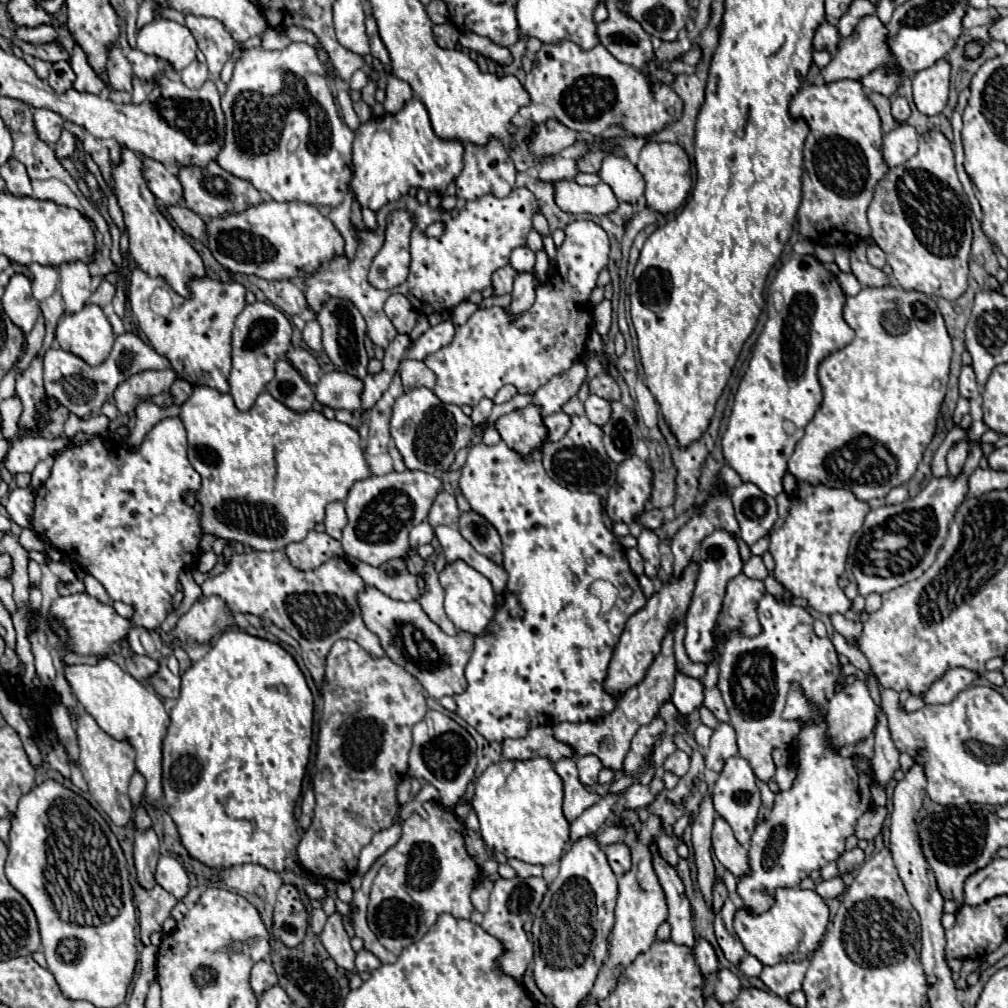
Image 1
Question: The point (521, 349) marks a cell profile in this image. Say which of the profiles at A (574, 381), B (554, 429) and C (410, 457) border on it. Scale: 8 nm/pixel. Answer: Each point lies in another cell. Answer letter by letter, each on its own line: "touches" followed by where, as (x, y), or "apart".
A: touches (555, 375)
B: apart
C: touches (444, 401)

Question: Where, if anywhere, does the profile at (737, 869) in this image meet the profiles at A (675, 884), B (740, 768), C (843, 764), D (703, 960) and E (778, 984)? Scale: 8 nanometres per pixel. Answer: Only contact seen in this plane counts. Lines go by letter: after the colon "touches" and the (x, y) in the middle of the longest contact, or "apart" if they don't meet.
A: apart
B: touches (731, 829)
C: touches (748, 864)
D: apart
E: apart

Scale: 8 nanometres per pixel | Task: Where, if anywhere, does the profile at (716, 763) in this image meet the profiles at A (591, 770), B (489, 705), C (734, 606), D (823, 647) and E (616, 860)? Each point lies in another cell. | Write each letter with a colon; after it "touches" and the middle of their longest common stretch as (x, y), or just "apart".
A: apart
B: apart
C: apart
D: touches (736, 737)
E: apart

